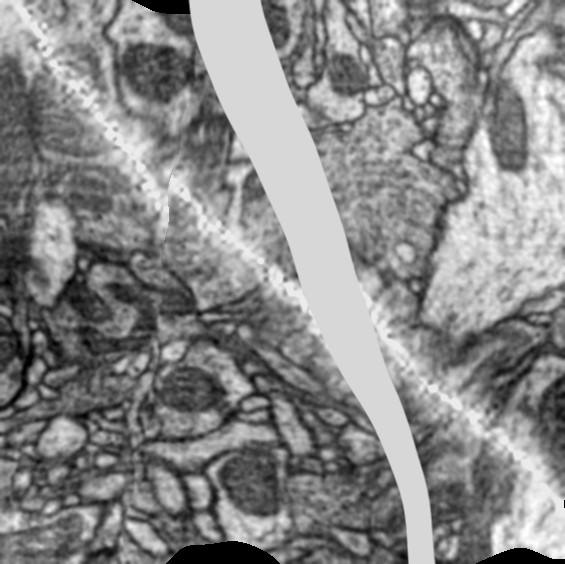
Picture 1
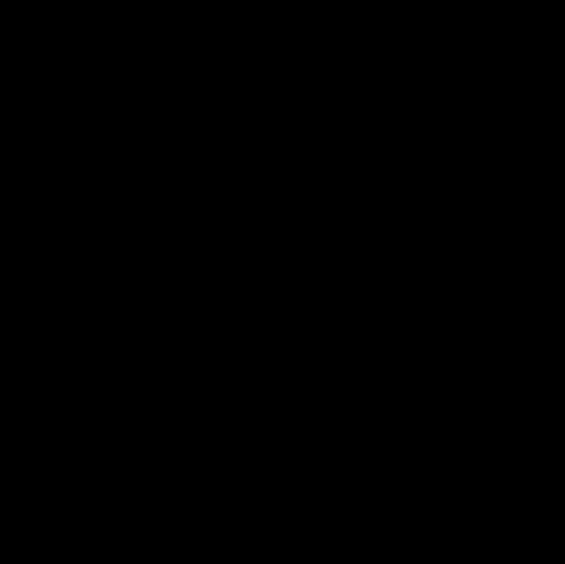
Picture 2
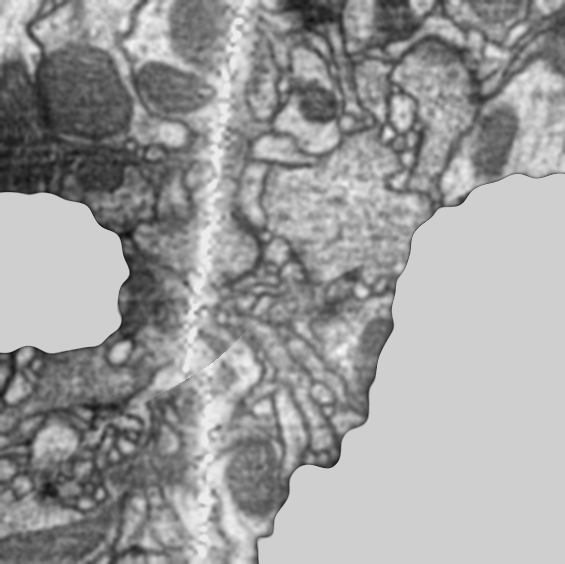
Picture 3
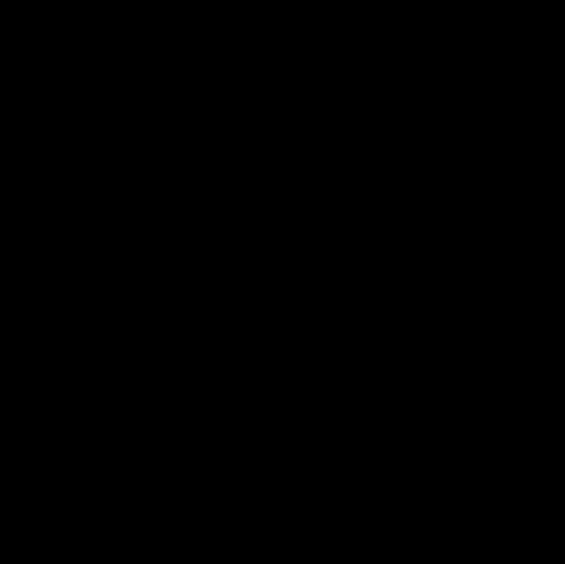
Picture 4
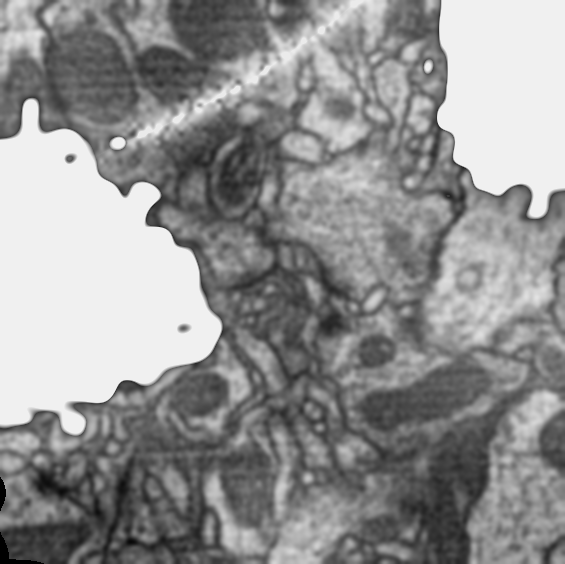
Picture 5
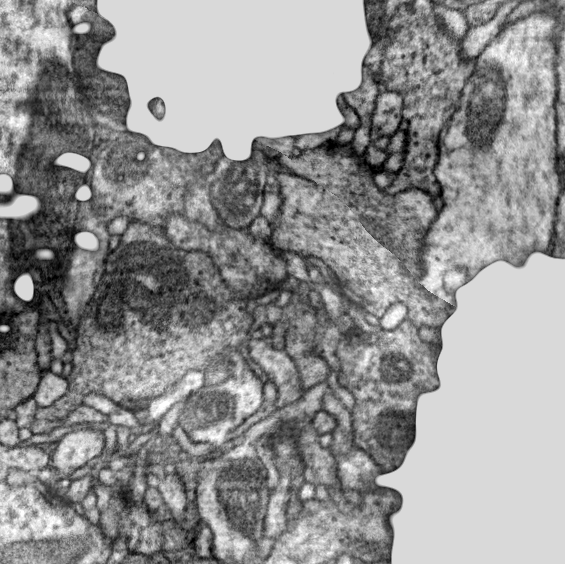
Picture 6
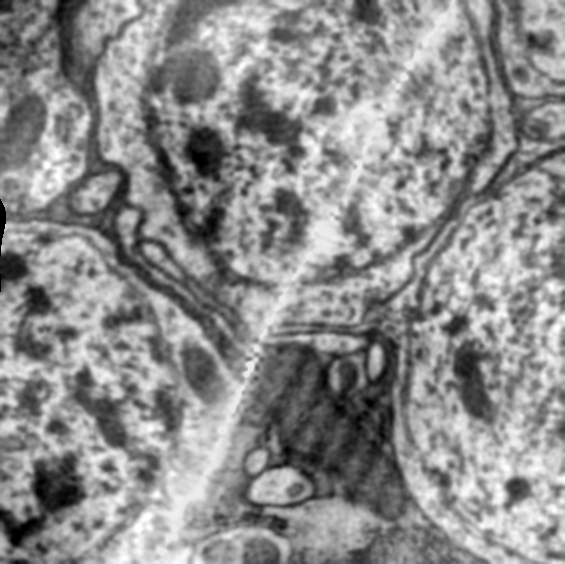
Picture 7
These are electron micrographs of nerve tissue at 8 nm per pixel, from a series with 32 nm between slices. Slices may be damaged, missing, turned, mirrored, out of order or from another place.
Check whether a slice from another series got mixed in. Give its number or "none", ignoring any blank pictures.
7

